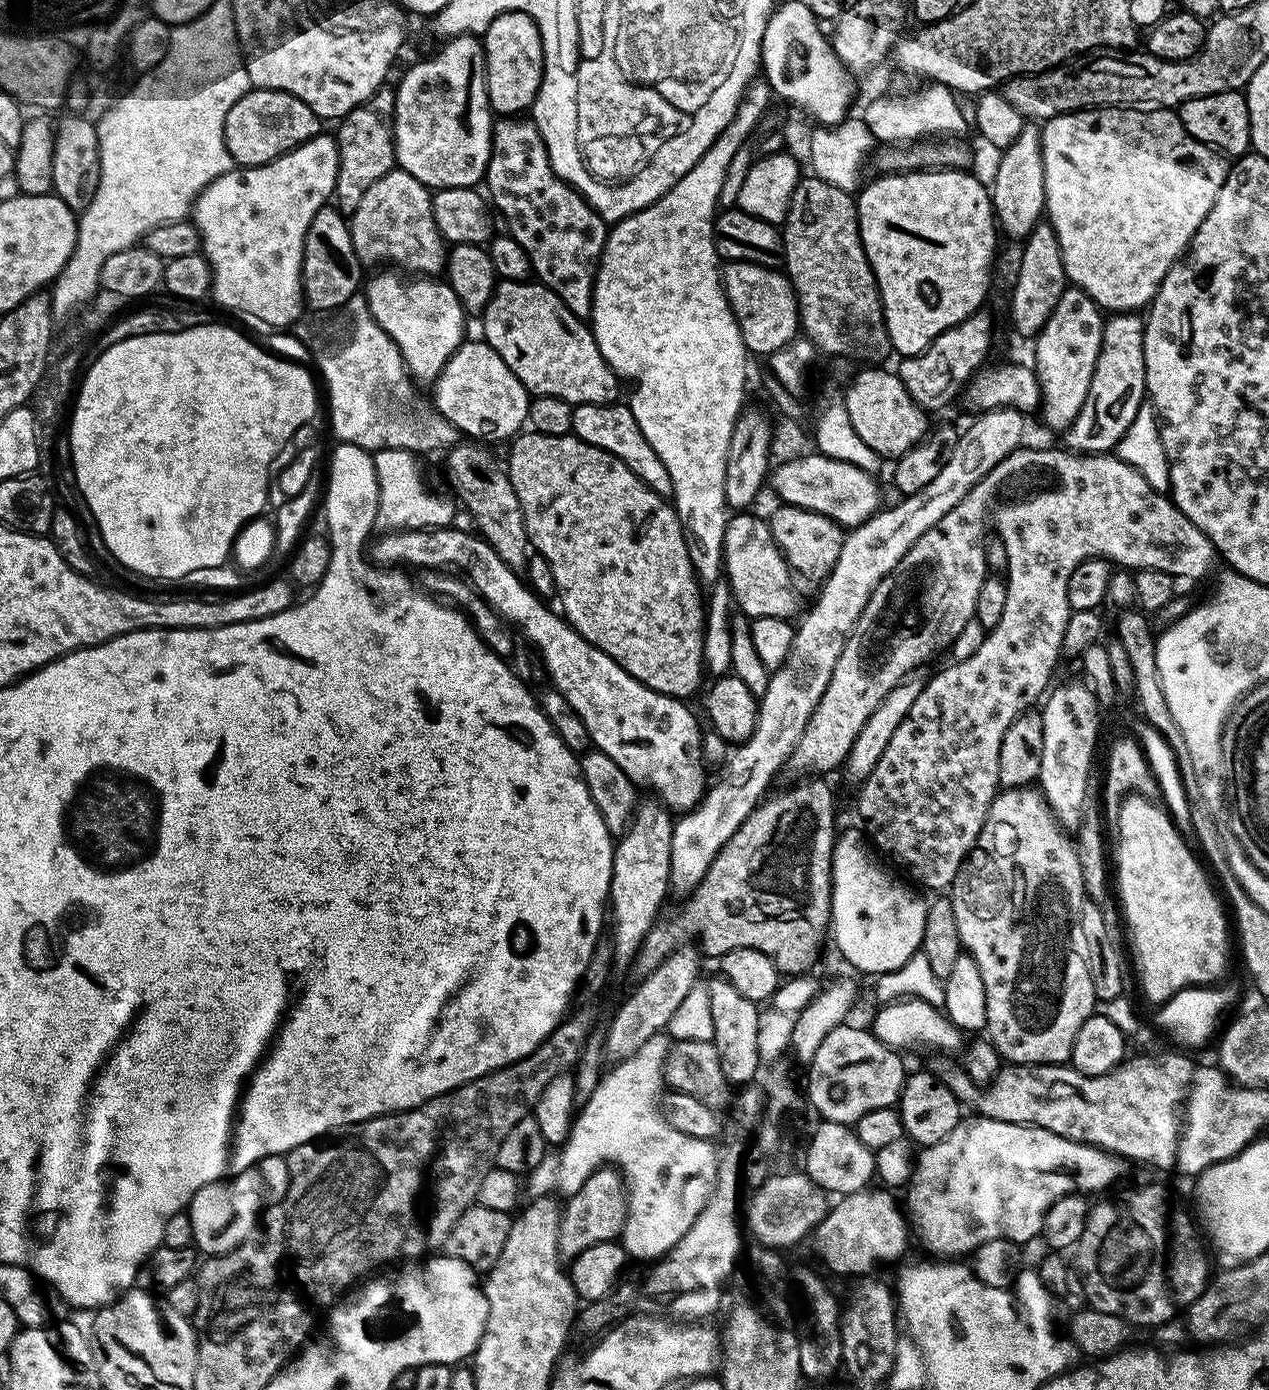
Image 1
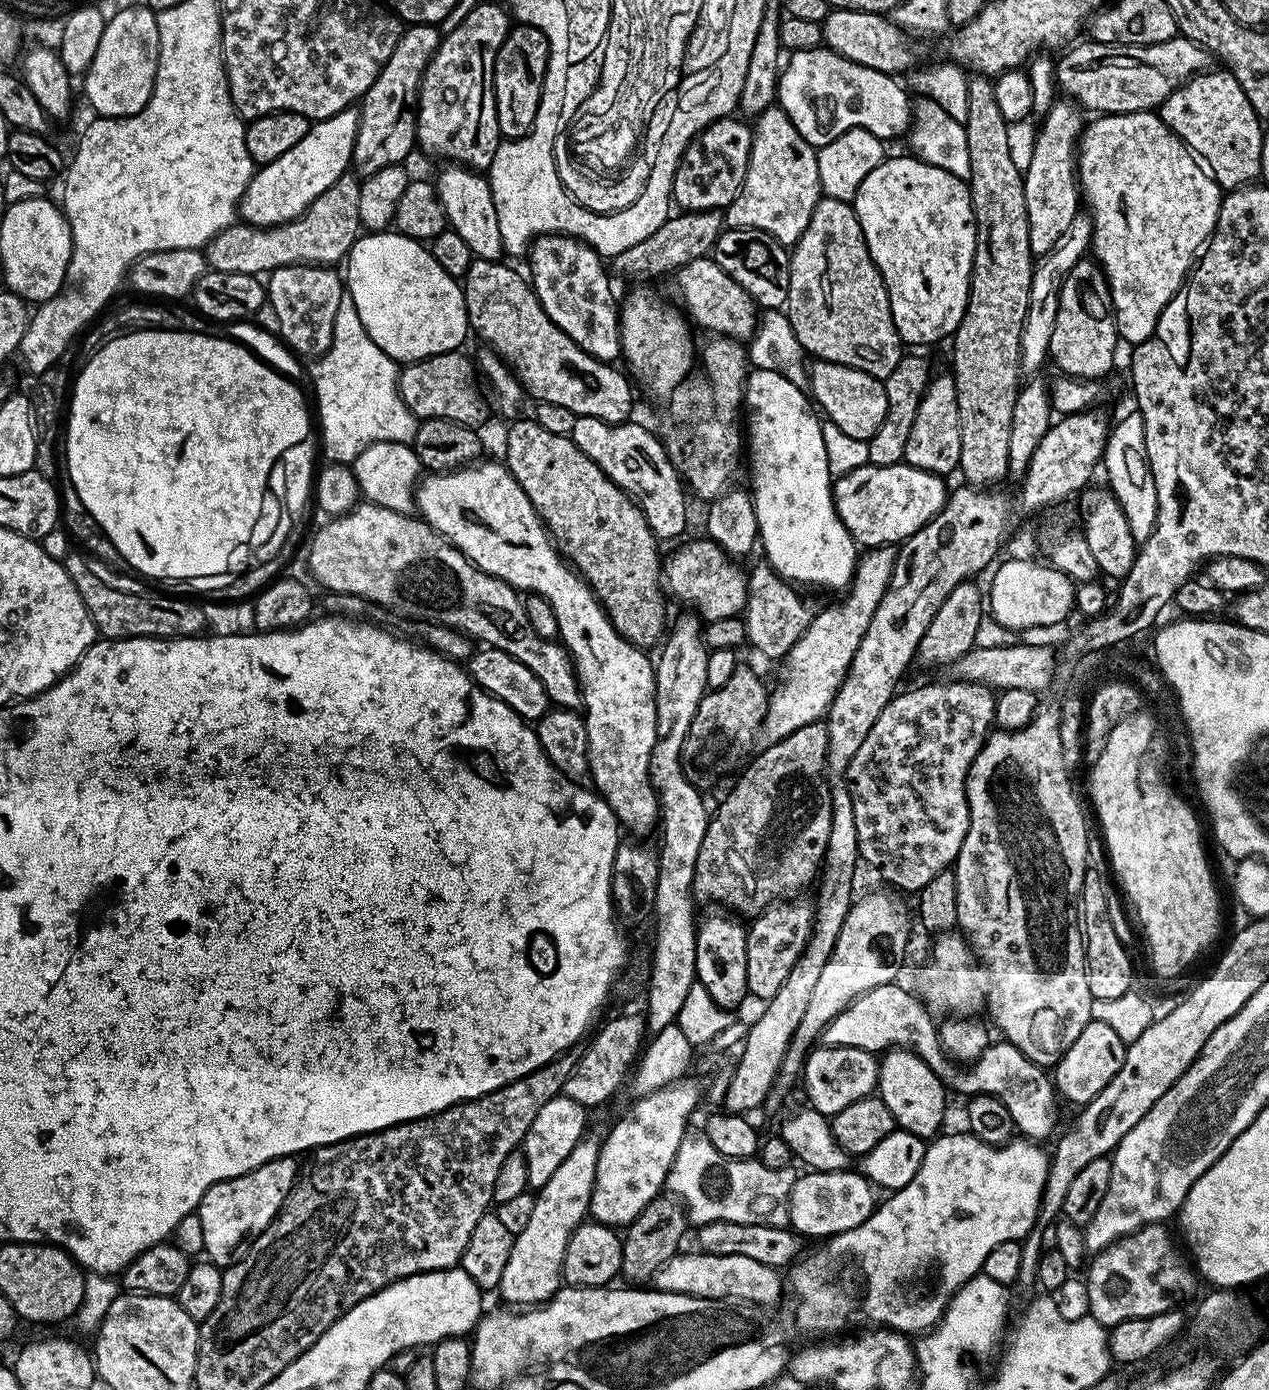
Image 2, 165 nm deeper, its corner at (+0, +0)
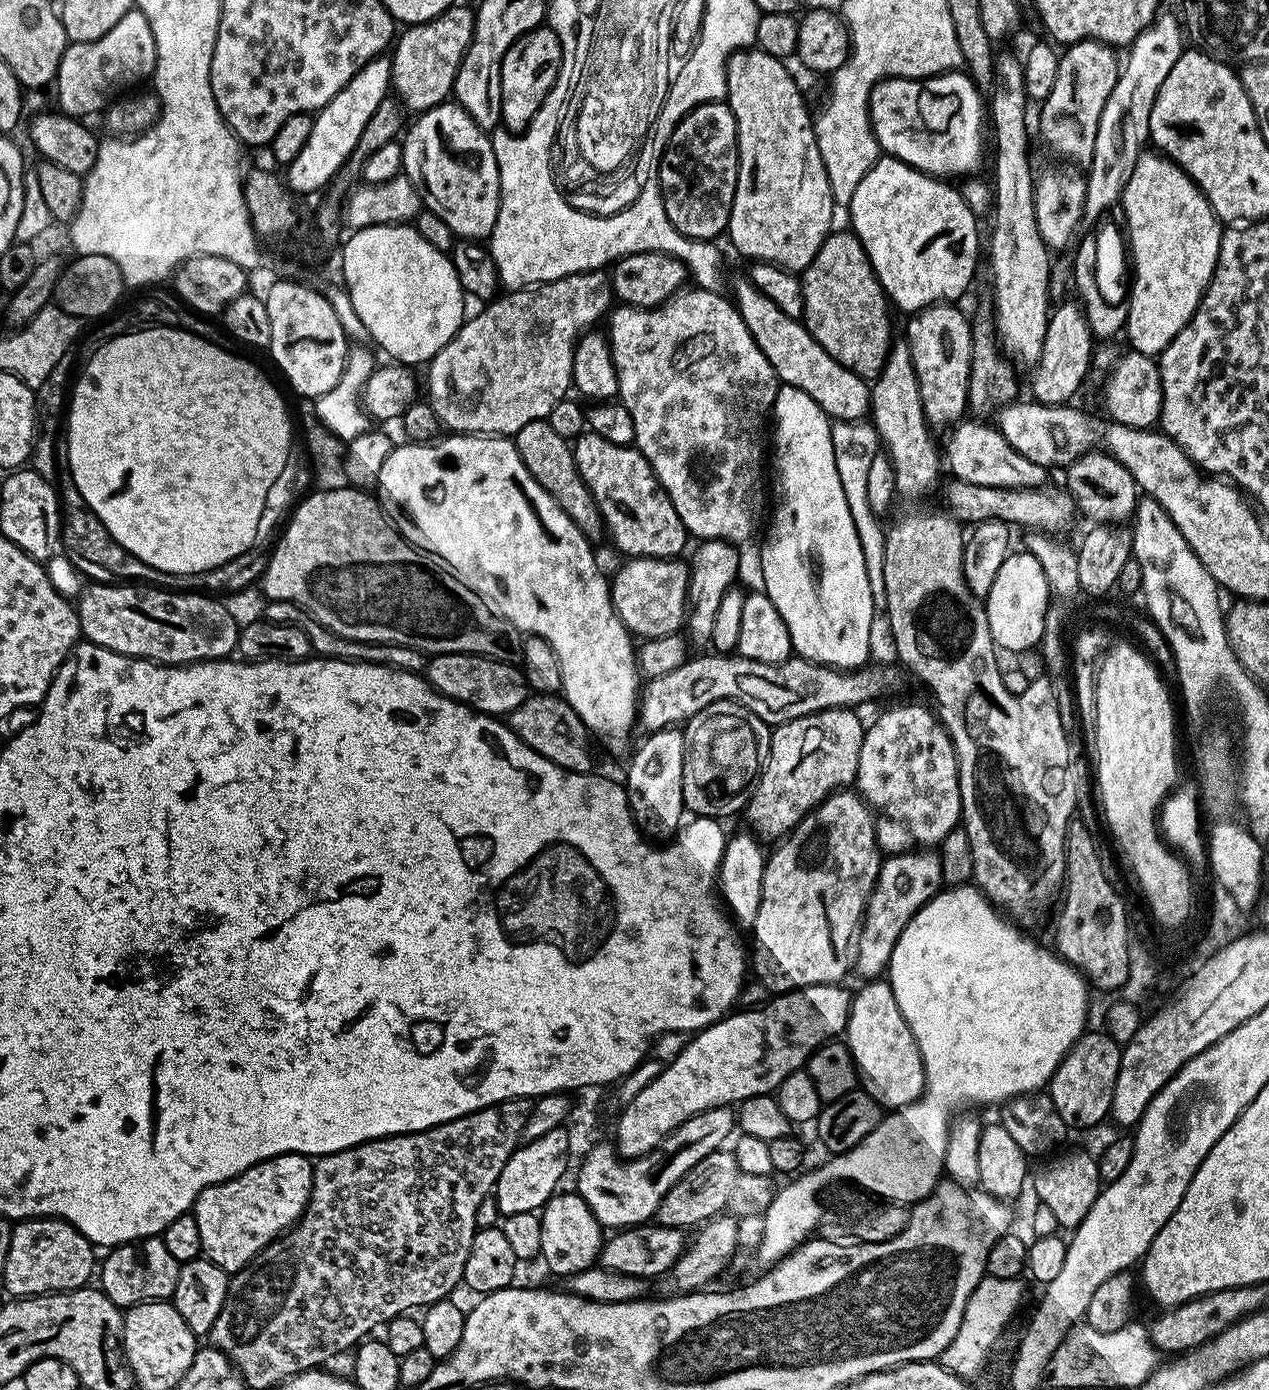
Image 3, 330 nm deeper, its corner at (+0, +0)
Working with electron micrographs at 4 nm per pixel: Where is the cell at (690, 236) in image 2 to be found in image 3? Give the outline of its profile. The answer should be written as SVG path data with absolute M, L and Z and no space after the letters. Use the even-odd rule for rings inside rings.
M605 269L575 273L503 294L489 301L476 316L471 315L464 321L454 338L442 346L440 353L427 365L426 400L441 425L449 431L510 438L526 423L547 419L550 410L565 399L571 389L576 341L583 331L603 319L614 302L611 277Z

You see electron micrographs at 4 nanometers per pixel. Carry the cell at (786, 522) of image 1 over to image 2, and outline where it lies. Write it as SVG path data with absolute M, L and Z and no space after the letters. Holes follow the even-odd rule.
M767 562L759 563L748 572L748 601L742 613L744 635L747 643L752 643L762 655L779 661L787 657L794 642L802 638L814 612L808 609L807 602L796 593L799 591L789 581L783 580Z

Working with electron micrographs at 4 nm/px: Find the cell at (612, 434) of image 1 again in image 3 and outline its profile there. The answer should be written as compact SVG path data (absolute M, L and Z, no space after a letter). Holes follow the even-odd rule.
M585 430L582 435L576 437L572 453L580 471L580 477L583 478L584 485L588 487L588 492L598 506L603 527L612 535L617 550L625 552L625 557L667 560L679 557L680 551L684 547L685 549L689 547L690 533L687 526L682 522L682 518L678 518L678 510L674 510L674 502L658 482L650 462L642 455L639 448L606 442L606 438L602 438L597 432Z

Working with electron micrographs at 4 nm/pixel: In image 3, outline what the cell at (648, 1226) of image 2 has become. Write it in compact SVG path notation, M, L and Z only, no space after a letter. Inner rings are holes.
M732 1150L712 1152L698 1166L686 1170L670 1190L666 1190L666 1198L658 1206L655 1223L671 1228L684 1228L688 1224L703 1225L714 1216L721 1215L731 1205L732 1195L736 1193L736 1183L741 1176L740 1166L736 1161L736 1153Z

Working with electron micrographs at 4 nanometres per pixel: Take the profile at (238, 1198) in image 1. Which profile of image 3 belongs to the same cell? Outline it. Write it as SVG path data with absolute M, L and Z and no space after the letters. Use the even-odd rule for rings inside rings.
M283 1152L281 1156L250 1165L234 1178L202 1189L194 1205L194 1215L198 1234L202 1234L203 1255L224 1272L235 1274L242 1271L267 1244L284 1235L299 1220L312 1193L312 1166L313 1161L299 1152Z

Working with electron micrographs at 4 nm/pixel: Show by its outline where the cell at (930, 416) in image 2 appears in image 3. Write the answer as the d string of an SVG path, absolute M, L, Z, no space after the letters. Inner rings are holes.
M952 302L922 308L908 324L908 349L918 378L918 394L922 398L924 421L929 429L951 429L961 423L968 408L968 383L972 369L972 325Z

